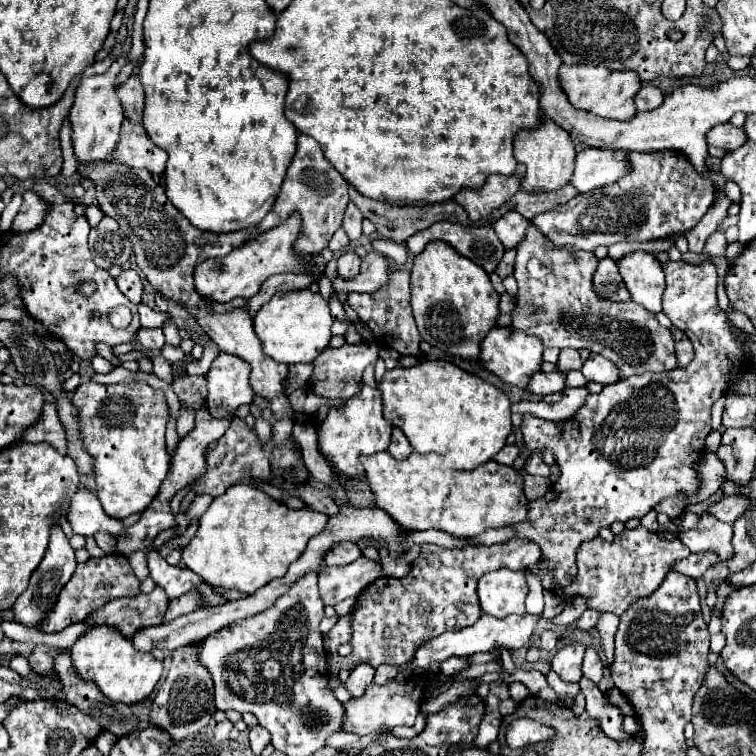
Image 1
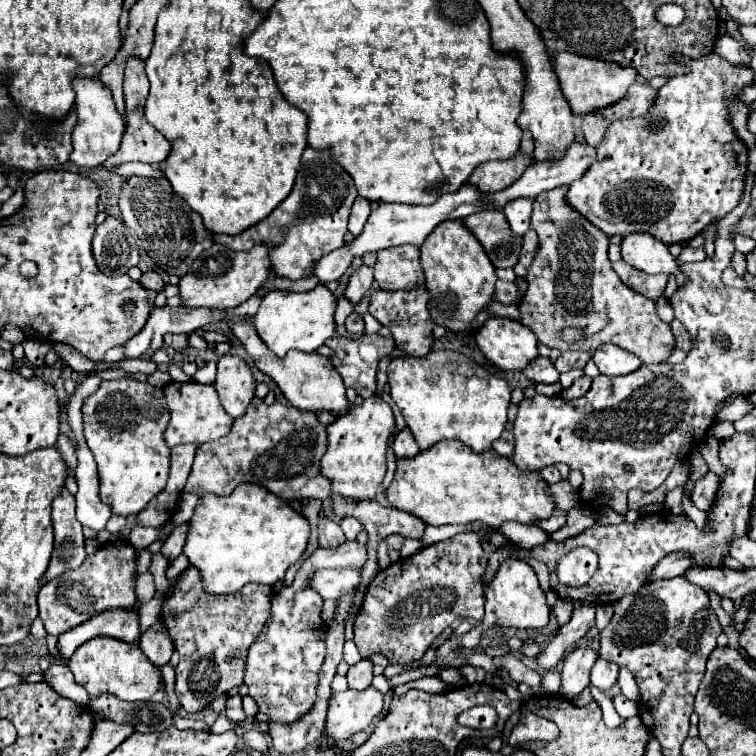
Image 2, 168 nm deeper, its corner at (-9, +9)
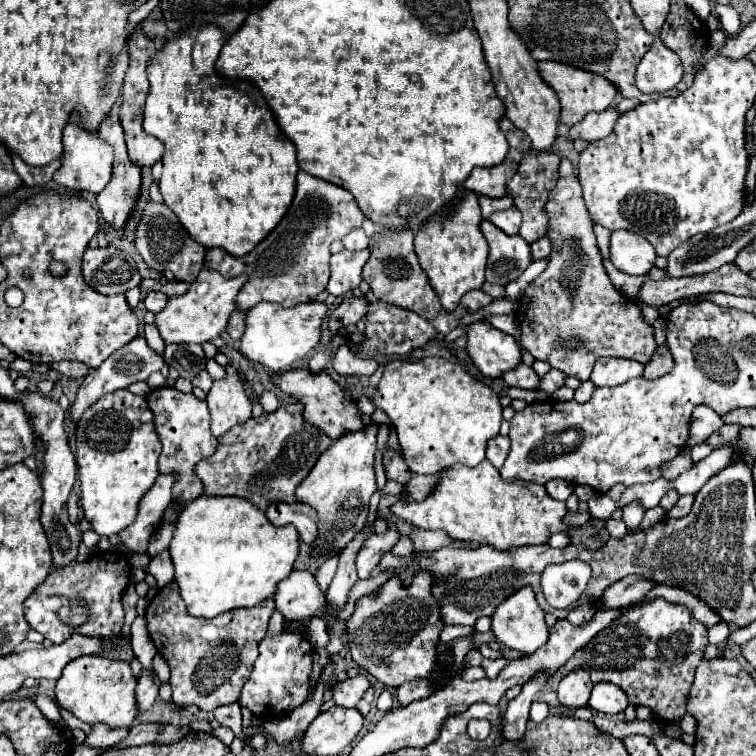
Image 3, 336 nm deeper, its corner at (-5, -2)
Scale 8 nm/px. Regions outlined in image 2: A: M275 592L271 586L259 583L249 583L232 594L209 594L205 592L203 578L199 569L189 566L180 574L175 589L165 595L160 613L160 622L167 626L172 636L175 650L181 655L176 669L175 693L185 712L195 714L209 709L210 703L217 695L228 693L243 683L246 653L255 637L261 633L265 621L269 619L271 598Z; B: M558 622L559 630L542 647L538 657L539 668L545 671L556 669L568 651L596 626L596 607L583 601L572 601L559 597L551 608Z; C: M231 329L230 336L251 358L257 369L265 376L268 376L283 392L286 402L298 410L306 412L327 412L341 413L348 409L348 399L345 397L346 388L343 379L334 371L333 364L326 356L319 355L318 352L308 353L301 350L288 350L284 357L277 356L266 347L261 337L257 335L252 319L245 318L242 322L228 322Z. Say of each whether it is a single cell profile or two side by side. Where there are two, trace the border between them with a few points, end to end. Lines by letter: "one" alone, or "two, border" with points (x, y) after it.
A: one
B: two, border (574, 601), (569, 618), (559, 627)
C: one

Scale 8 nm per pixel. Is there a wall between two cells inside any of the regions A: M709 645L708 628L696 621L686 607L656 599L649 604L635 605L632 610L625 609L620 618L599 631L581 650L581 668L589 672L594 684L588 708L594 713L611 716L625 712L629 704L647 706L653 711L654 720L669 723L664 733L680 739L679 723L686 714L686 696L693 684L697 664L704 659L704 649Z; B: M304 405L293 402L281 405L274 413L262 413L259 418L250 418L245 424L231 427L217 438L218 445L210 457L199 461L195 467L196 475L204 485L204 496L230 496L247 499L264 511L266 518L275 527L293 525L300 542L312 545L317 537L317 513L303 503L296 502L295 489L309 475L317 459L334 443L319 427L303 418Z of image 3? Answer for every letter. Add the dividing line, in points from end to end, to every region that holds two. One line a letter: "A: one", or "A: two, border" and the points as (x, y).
A: two, border (593, 683), (607, 681), (616, 684), (627, 695), (629, 703)
B: two, border (295, 502), (275, 500), (264, 510)

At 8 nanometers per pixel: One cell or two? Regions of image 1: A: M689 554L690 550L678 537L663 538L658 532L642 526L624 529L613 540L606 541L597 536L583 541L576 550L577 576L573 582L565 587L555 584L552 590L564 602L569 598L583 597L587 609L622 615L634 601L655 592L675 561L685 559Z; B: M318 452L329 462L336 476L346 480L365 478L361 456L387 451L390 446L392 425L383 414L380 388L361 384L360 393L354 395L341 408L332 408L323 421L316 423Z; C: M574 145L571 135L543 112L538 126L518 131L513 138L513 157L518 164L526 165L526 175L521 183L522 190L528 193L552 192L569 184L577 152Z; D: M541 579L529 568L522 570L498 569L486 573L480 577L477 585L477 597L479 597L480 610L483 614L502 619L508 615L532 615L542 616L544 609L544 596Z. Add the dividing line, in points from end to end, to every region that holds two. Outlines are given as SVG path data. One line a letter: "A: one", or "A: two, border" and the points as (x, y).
A: one
B: one
C: one
D: two, border (525, 571), (524, 578), (528, 592), (524, 608), (527, 612)

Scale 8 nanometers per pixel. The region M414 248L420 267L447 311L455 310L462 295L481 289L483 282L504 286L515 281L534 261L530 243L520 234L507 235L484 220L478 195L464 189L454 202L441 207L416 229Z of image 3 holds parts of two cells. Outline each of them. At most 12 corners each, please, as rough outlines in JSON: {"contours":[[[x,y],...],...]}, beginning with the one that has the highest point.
{"contours":[[[461,189],[414,232],[447,311],[481,289],[490,249],[478,195]],[[489,220],[485,282],[504,286],[534,261],[530,243]]]}

